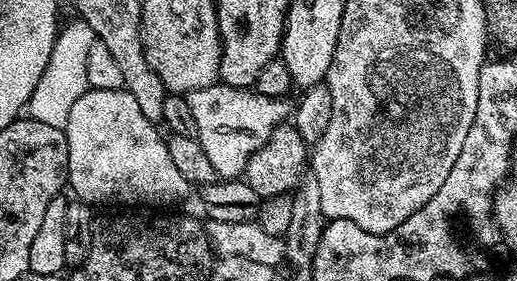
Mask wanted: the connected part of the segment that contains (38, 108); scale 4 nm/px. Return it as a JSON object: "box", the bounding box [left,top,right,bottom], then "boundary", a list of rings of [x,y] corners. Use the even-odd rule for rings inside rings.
{"box":[27,20,95,130],"boundary":[[[72,20],[60,27],[57,39],[51,48],[51,60],[47,60],[47,68],[43,76],[39,76],[39,84],[35,84],[35,92],[31,92],[27,107],[28,117],[39,120],[39,124],[51,124],[51,128],[64,130],[67,116],[86,90],[90,89],[87,80],[87,52],[95,41],[91,28],[85,22]]]}

